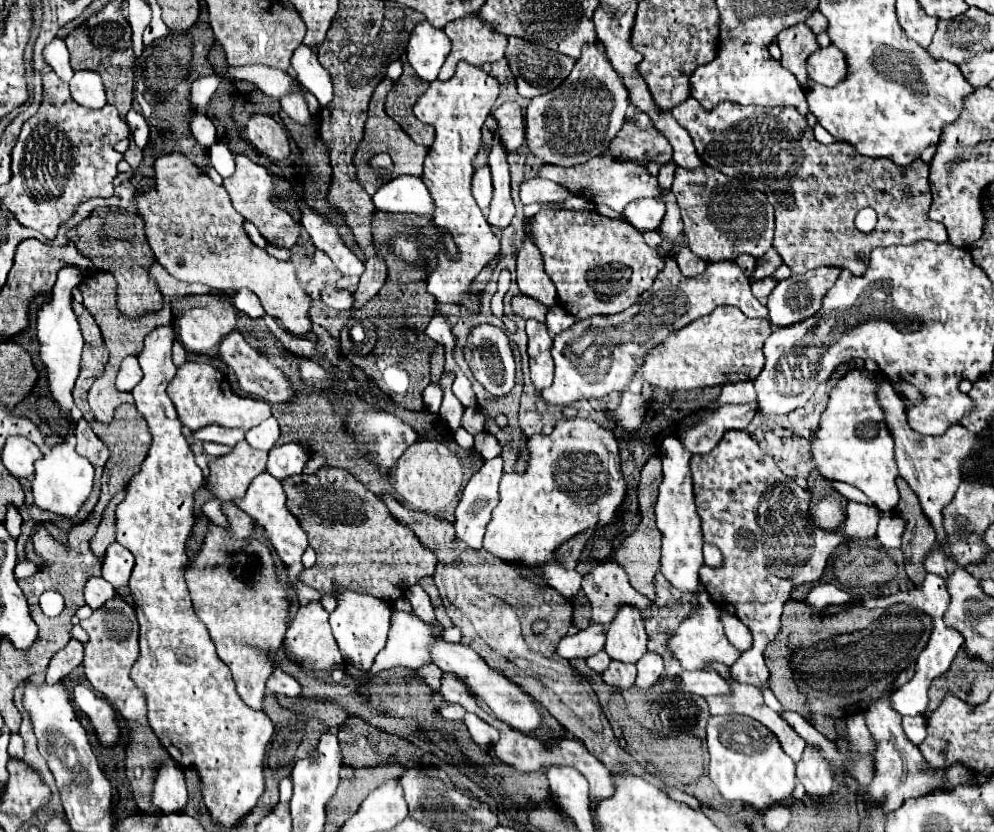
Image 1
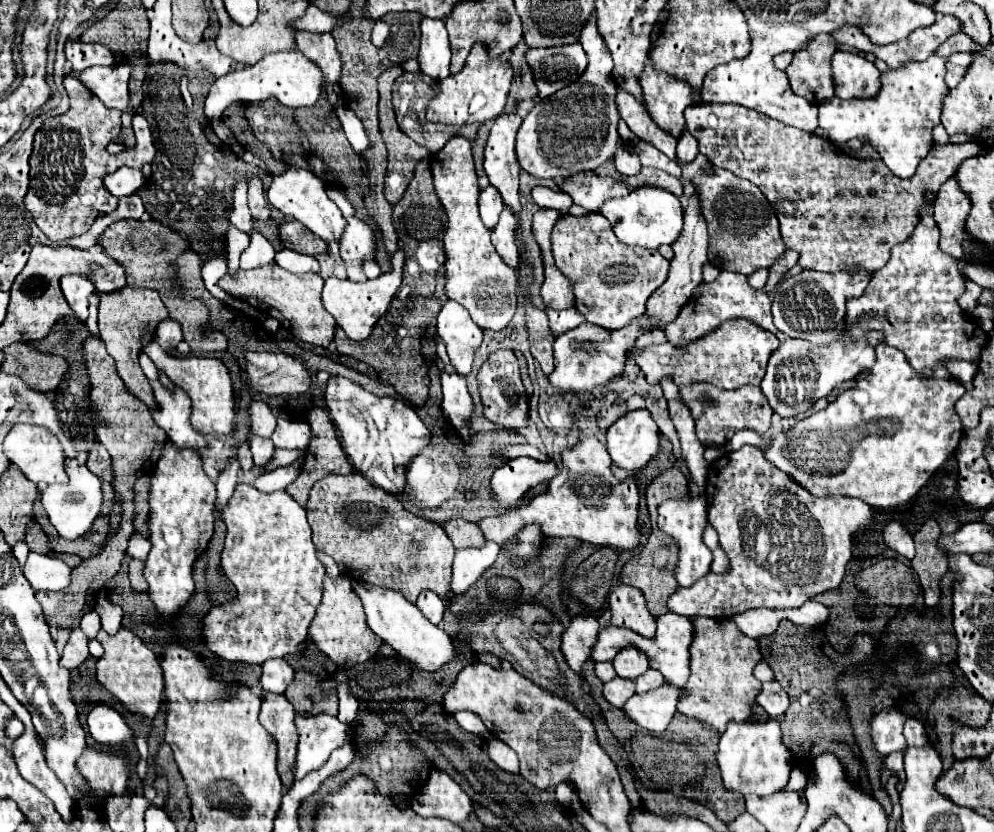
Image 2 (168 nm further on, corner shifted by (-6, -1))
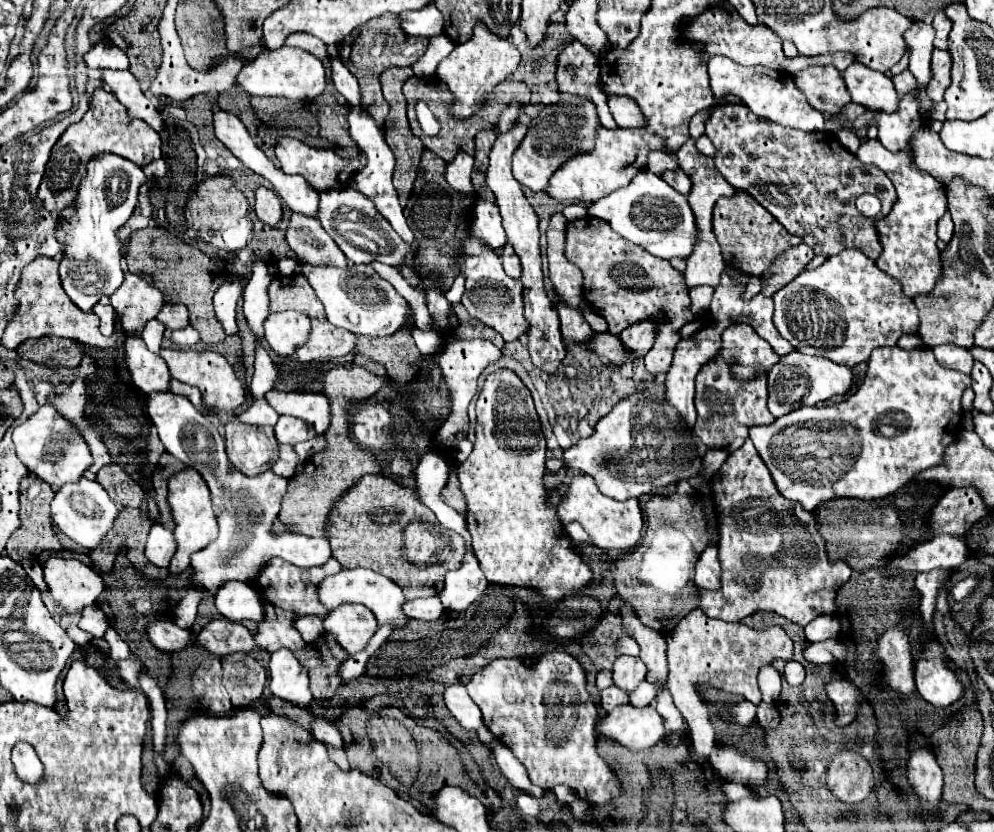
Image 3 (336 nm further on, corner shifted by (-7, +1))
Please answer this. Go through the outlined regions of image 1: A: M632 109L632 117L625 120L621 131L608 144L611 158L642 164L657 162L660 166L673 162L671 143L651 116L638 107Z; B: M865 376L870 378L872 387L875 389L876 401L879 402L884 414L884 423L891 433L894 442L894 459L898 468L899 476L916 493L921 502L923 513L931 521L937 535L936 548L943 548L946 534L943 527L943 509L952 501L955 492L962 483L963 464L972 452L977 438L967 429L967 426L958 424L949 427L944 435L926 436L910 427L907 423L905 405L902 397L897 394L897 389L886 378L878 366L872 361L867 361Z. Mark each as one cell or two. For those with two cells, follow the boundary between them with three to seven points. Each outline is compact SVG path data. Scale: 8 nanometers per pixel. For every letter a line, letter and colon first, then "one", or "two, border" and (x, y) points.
A: one
B: one

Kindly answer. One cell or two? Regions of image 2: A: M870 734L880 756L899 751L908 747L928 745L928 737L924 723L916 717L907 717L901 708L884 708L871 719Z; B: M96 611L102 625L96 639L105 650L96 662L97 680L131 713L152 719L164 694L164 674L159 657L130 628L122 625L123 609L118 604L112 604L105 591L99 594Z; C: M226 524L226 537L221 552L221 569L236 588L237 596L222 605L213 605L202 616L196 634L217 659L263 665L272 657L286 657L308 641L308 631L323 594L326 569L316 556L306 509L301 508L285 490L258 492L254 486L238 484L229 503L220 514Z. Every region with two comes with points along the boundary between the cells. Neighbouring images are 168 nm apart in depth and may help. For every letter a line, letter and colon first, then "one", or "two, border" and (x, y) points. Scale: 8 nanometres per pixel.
A: two, border (908, 717), (903, 724), (903, 734), (907, 747)
B: two, border (123, 626), (113, 635), (101, 629)
C: one

